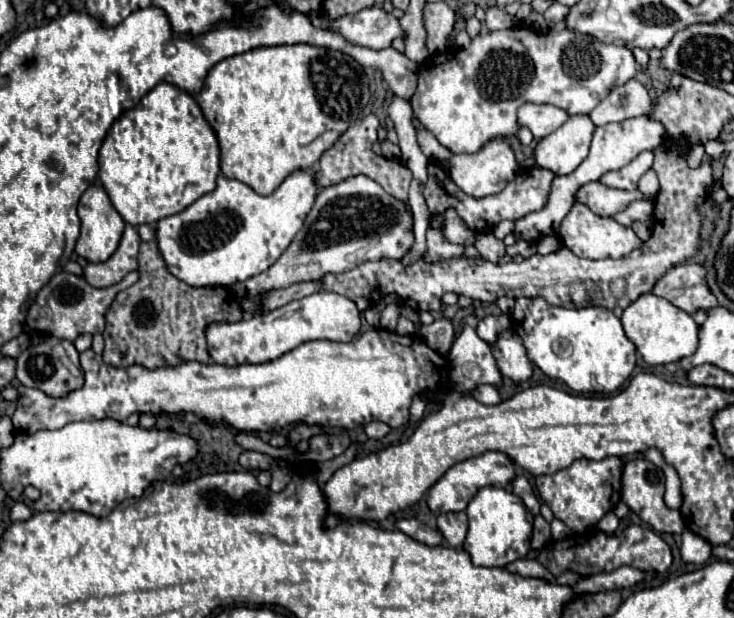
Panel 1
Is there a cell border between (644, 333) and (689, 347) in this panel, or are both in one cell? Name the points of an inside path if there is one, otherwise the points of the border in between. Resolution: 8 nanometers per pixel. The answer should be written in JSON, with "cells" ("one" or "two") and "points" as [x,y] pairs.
{"cells":"one","points":[[659,320]]}

